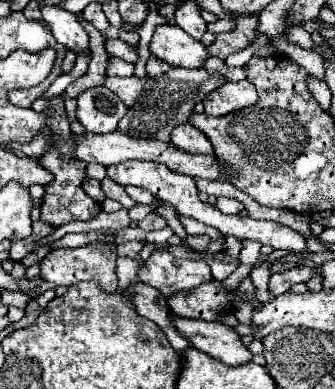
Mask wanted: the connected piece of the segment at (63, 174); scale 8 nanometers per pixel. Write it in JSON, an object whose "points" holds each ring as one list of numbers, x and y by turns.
{"points":[[53,145,45,151,45,157,39,161,45,169,49,169,55,177,49,185,45,185,45,195,41,201,41,221,51,223,51,225,63,225,69,221,89,221,93,219,99,211,102,211,101,205,93,201,85,191,83,191,83,179,87,177,85,173,85,161,77,161,75,157,63,159]]}

